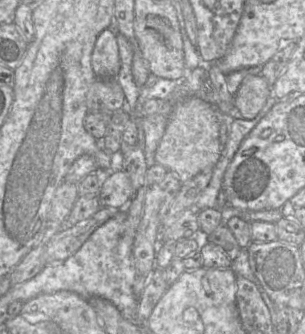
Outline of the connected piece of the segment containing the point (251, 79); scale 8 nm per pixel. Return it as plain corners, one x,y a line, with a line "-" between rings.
262,75
246,76
234,95
237,115
247,120
254,119
271,95
272,86

